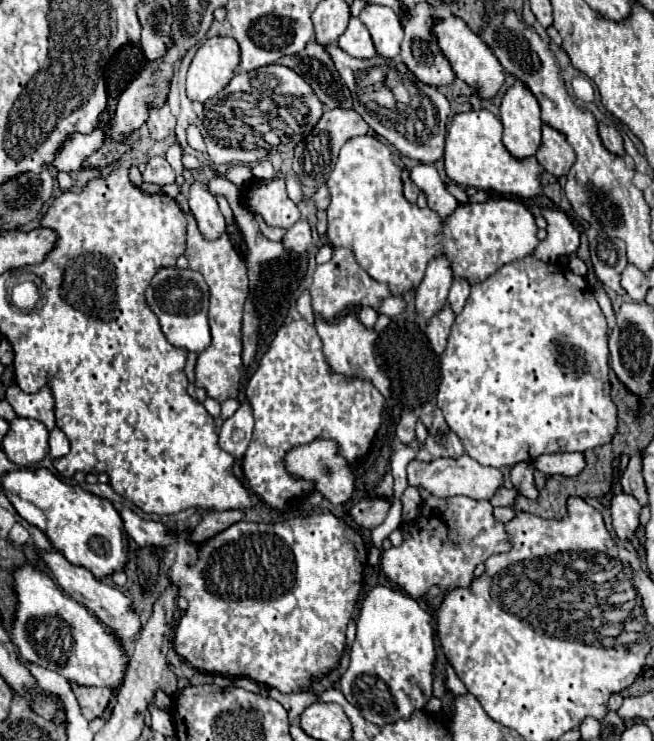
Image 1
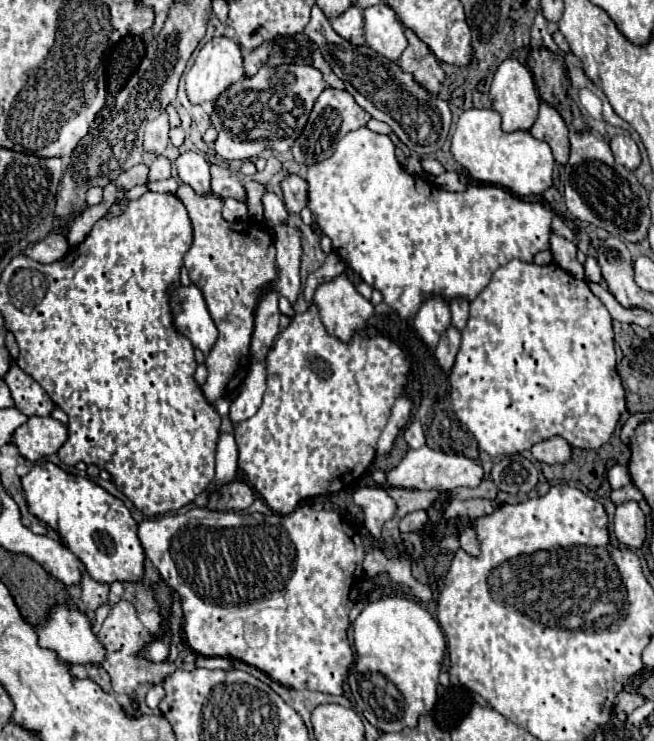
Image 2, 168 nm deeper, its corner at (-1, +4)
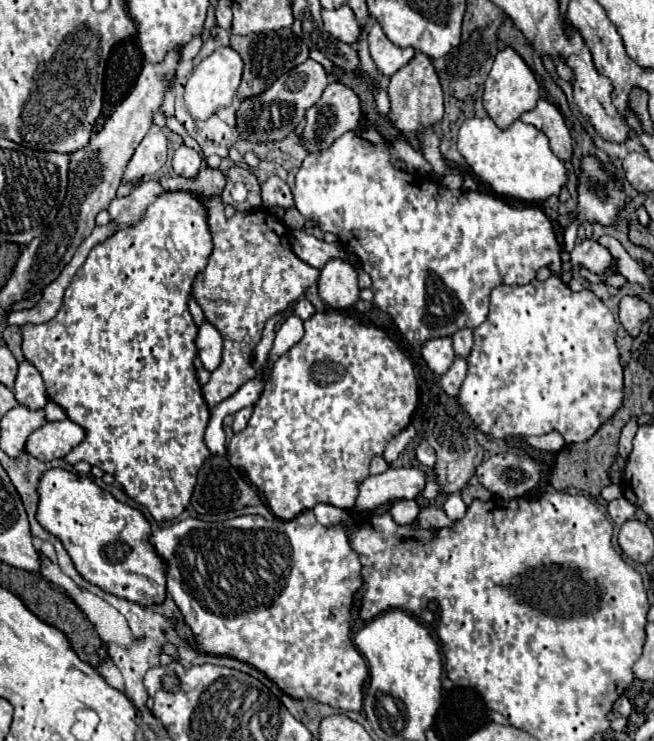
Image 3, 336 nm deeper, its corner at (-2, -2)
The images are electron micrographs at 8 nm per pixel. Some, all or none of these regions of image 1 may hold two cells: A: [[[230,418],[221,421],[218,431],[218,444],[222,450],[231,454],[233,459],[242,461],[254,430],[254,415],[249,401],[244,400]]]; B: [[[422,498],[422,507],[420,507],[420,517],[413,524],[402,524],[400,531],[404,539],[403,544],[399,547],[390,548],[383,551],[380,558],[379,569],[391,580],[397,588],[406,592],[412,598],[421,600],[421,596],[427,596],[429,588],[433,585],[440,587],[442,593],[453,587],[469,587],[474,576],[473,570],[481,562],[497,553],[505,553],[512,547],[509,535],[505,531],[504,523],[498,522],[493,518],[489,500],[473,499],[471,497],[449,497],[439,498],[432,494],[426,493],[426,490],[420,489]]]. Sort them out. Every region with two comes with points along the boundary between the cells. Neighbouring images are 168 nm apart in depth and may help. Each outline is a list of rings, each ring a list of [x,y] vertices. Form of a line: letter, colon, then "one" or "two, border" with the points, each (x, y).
A: one
B: one

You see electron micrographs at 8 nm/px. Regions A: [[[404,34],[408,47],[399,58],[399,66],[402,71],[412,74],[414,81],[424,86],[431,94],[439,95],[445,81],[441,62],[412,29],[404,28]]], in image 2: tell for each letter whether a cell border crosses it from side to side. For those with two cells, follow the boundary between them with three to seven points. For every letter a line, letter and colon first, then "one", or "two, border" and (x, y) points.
A: one

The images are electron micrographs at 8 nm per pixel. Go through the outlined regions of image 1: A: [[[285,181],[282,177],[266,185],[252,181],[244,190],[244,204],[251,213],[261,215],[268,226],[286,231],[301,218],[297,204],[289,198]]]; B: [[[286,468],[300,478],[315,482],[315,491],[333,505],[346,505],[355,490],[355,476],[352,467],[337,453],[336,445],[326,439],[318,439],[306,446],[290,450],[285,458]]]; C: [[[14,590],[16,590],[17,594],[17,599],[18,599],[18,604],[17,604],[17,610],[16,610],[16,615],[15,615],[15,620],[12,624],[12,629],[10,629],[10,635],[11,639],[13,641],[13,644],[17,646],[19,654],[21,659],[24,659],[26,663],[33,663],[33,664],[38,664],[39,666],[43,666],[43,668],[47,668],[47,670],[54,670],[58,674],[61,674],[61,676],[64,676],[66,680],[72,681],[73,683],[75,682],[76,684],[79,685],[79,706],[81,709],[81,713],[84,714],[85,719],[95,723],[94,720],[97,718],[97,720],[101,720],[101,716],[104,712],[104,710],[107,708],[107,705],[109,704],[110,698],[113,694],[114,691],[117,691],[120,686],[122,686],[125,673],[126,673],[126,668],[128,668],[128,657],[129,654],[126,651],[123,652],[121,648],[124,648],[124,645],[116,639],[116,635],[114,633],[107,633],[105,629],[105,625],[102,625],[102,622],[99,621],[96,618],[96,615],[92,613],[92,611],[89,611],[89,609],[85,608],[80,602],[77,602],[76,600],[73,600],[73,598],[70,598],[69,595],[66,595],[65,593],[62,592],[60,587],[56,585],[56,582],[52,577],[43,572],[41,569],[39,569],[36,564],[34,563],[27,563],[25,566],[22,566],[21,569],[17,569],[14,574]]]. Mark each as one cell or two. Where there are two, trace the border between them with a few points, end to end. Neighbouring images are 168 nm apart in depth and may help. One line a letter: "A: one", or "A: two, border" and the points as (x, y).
A: one
B: one
C: two, border (79, 685), (106, 686), (113, 691)

